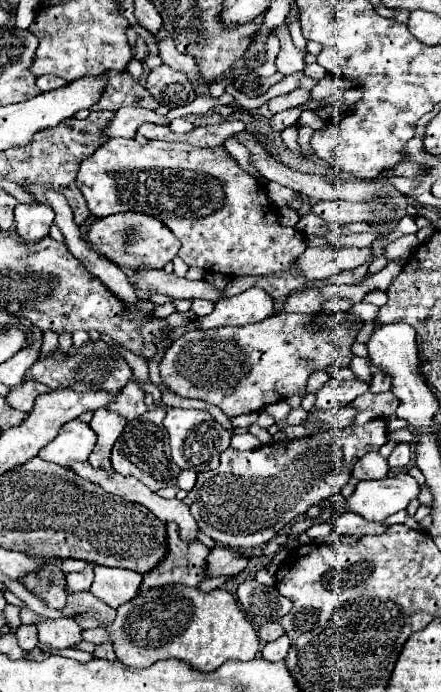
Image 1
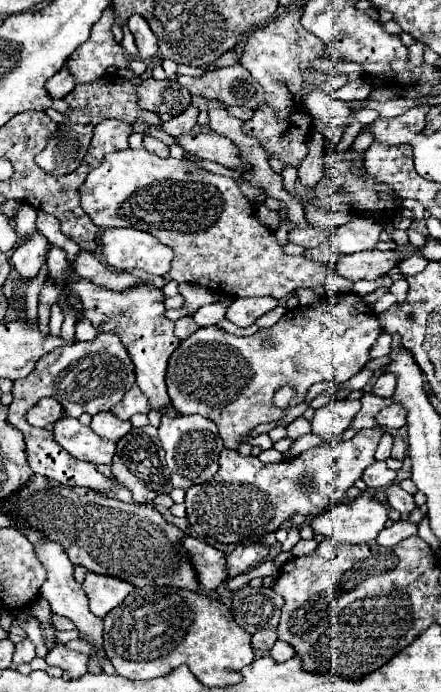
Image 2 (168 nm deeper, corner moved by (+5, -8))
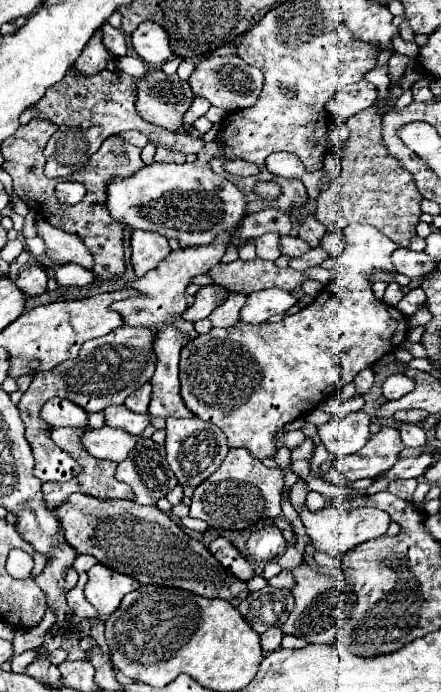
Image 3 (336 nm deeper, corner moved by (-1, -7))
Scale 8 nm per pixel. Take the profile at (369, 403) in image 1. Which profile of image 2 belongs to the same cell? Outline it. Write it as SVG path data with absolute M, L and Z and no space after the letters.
M391 404L377 414L377 424L385 430L399 430L405 426L405 408L401 404Z

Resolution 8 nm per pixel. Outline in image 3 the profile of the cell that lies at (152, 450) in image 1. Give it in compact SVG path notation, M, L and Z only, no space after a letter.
M139 439L127 459L119 463L115 477L131 485L139 505L153 505L177 485L175 473L165 459L165 447L153 439Z

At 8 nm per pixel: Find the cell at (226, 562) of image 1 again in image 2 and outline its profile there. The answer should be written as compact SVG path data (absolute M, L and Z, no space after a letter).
M253 542L253 544L239 544L229 556L227 556L227 570L229 570L229 578L243 574L245 570L255 568L261 560L265 560L269 554L269 546L261 544L261 542Z

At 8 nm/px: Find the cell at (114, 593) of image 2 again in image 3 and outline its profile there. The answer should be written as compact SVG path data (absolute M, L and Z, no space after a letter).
M99 563L93 565L87 571L87 575L89 575L89 581L85 585L85 597L101 617L109 617L119 607L121 599L127 593L141 587L139 581L135 581L133 577L101 567Z

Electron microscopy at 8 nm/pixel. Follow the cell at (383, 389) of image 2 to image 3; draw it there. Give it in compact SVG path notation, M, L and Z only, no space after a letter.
M393 373L383 383L383 395L389 401L391 399L399 399L399 397L403 397L405 393L409 393L413 389L415 389L415 379L411 379L405 373Z

